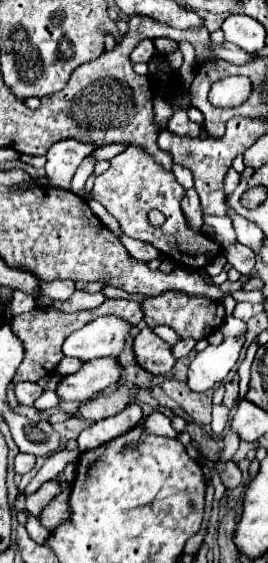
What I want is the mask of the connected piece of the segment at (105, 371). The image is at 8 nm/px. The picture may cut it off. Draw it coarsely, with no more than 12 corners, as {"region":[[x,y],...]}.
{"region":[[100,357],[68,375],[62,401],[88,401],[122,377],[116,357]]}

